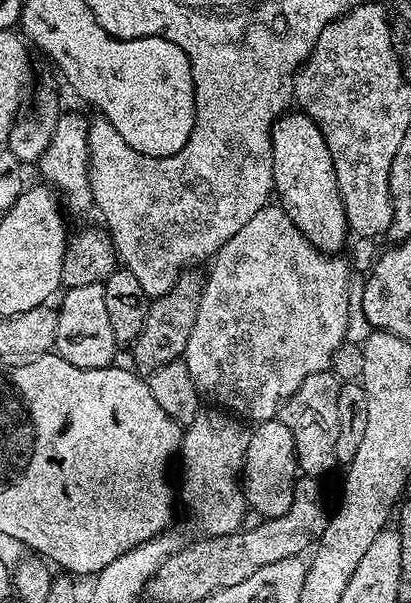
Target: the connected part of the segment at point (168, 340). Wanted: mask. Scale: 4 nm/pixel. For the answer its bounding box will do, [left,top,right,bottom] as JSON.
[131,273,203,373]

